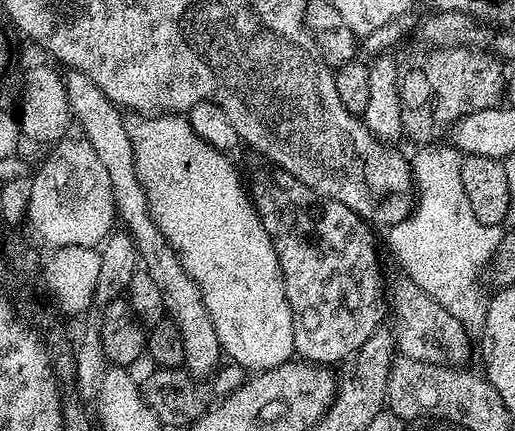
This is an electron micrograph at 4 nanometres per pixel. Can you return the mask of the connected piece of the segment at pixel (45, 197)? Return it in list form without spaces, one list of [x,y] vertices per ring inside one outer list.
[[[64,137],[50,148],[51,156],[40,165],[39,172],[34,172],[29,183],[26,222],[31,222],[32,229],[52,248],[95,247],[102,244],[117,223],[115,194],[105,165],[101,165],[86,138],[71,138]]]

